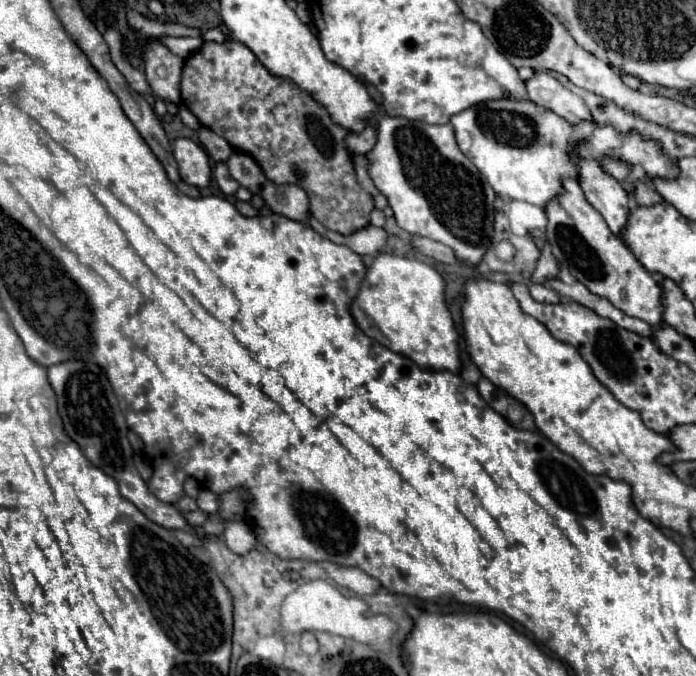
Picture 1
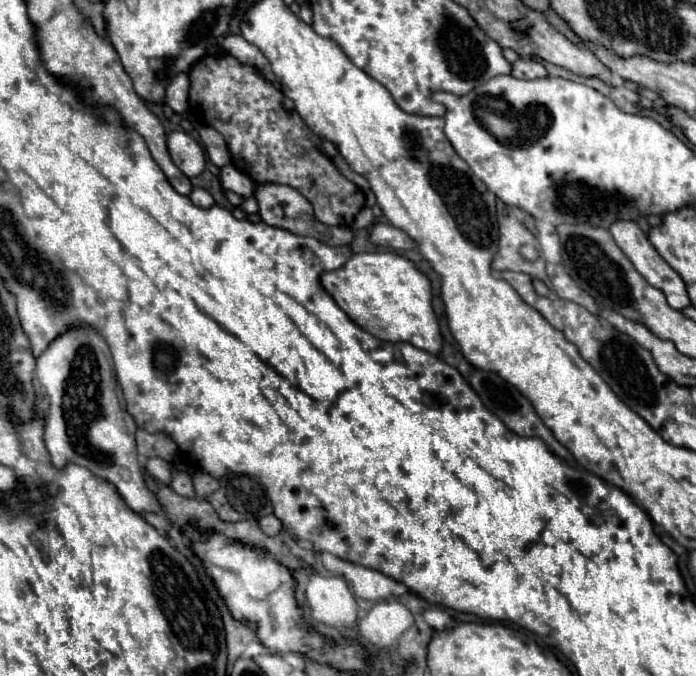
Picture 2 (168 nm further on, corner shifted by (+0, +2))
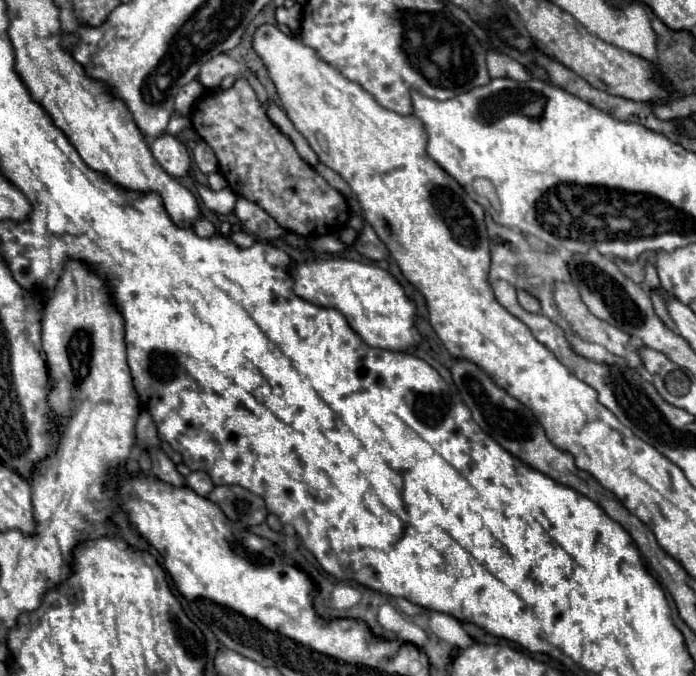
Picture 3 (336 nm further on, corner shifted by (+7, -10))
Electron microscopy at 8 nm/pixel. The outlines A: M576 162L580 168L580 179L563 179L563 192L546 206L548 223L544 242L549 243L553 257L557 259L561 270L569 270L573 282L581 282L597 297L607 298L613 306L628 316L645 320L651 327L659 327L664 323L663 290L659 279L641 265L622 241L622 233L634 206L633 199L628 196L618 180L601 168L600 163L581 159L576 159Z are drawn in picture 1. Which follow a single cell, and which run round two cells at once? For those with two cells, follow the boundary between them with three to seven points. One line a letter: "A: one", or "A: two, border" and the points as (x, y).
A: two, border (578, 181), (586, 201), (603, 218), (606, 225), (621, 239)

